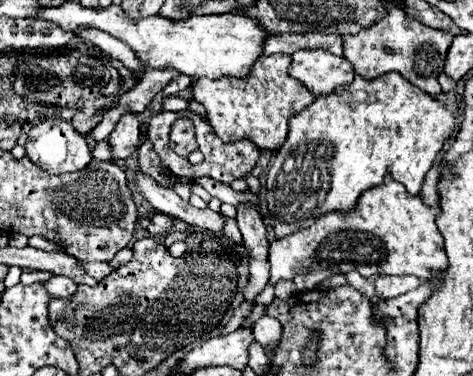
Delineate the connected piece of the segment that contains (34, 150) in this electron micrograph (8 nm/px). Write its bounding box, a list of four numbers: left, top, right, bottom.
[27,120,91,174]

